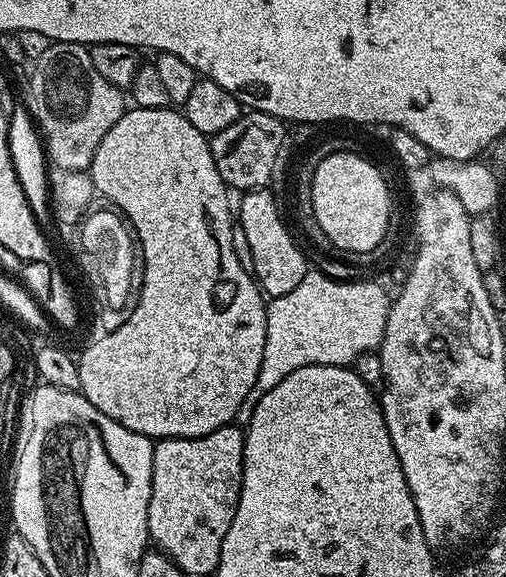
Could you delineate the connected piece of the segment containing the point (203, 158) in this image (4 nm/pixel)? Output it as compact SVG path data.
M173 107L164 109L139 109L130 108L103 135L103 143L93 156L93 162L89 164L88 174L93 178L93 188L96 191L109 193L113 201L121 201L125 209L129 209L129 217L137 221L137 229L141 229L141 241L145 241L145 257L149 257L149 273L145 273L145 297L141 297L141 309L133 313L133 321L121 329L121 333L113 332L106 337L98 336L82 353L79 353L77 366L79 367L79 392L103 415L115 419L115 423L123 423L131 431L150 439L195 439L203 435L211 435L211 431L219 431L219 427L230 424L240 414L243 407L243 399L255 387L255 379L259 375L259 363L263 363L263 343L267 335L267 315L265 307L266 298L263 296L252 272L239 263L239 255L235 255L233 246L234 222L231 220L231 205L229 209L230 190L223 183L219 175L219 167L215 167L215 159L211 155L209 137L206 134L195 131L184 112Z

